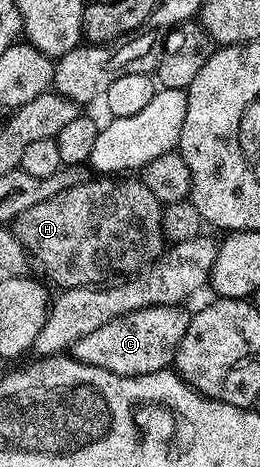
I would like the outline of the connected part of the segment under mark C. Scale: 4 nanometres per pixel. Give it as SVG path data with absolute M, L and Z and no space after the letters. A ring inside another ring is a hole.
M165 305L159 309L144 309L141 313L131 313L129 317L118 317L88 335L83 341L77 341L72 355L92 367L100 367L104 371L112 371L125 377L170 369L180 347L180 339L184 339L184 331L188 331L191 314L185 313L184 310L182 305Z

